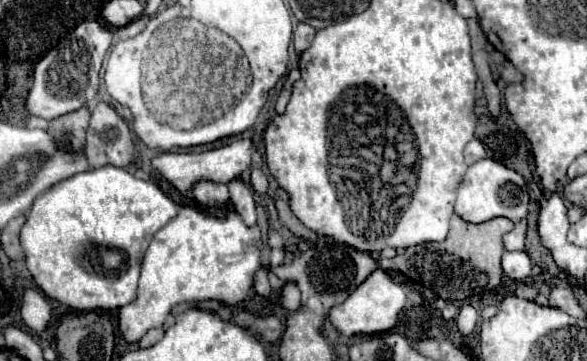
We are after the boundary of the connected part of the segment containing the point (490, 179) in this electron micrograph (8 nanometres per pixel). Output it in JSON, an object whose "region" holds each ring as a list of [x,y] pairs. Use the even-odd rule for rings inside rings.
{"region":[[[479,159],[473,165],[469,165],[461,185],[459,185],[459,195],[455,203],[455,213],[467,221],[467,223],[483,223],[493,217],[507,217],[513,223],[519,223],[527,215],[527,205],[529,205],[529,193],[525,179],[513,171],[507,169],[505,165],[493,161],[493,159]]]}

